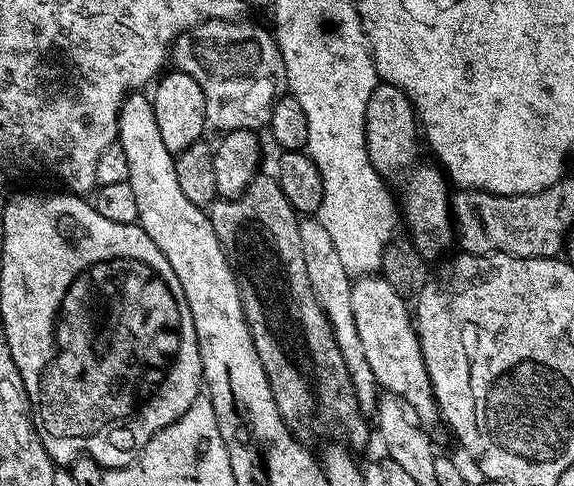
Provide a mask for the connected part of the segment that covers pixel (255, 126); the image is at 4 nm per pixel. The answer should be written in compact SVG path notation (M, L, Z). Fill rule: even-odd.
M246 21L202 22L200 25L192 27L191 30L185 30L172 47L173 69L184 71L188 76L192 76L192 80L196 80L196 84L200 84L206 101L206 121L213 129L215 126L220 130L219 132L236 129L258 132L261 131L261 126L262 129L269 127L274 100L279 97L281 91L278 89L283 89L284 86L286 69L273 33L267 27L265 30L264 27L257 26L254 22Z

